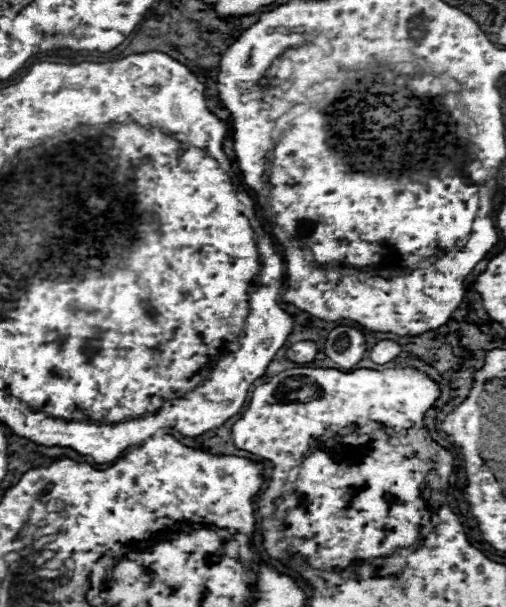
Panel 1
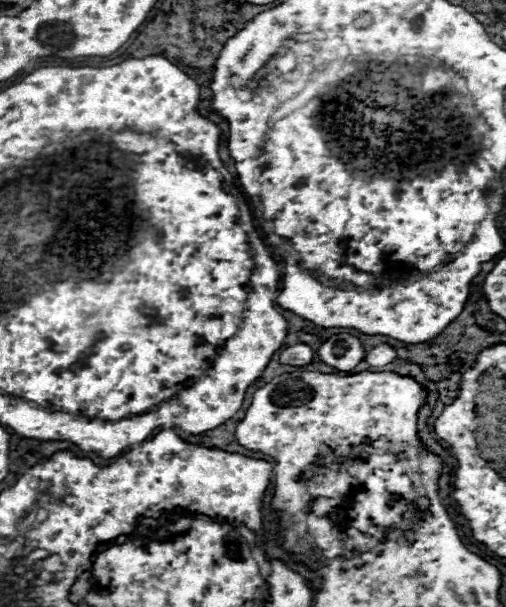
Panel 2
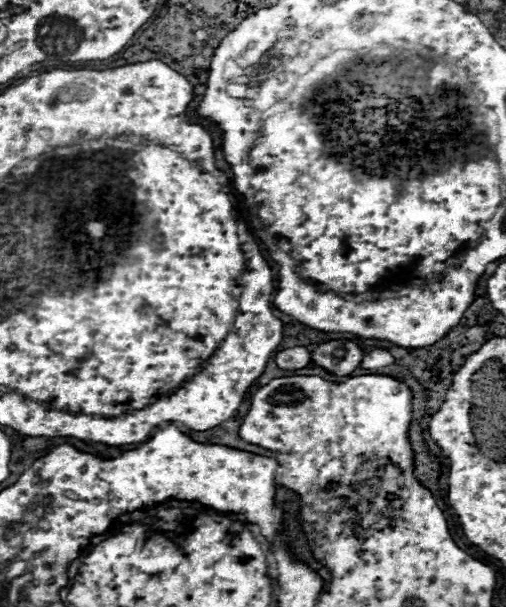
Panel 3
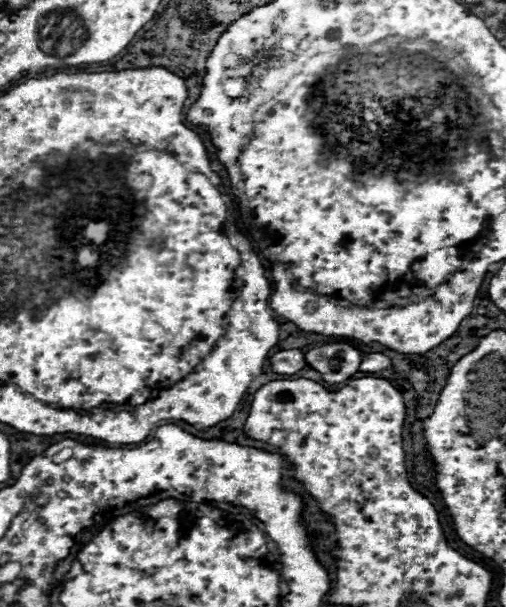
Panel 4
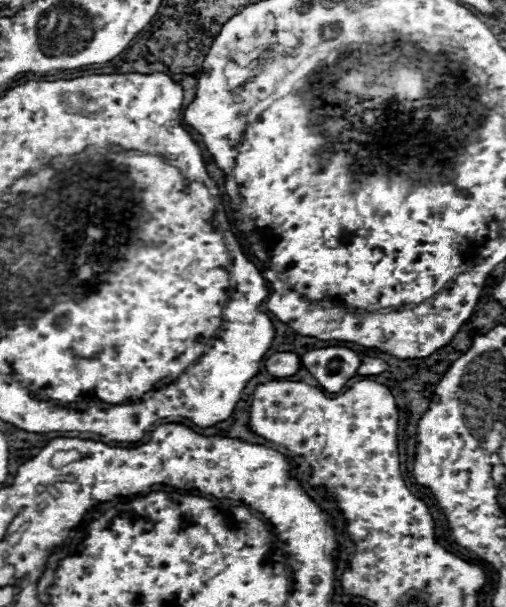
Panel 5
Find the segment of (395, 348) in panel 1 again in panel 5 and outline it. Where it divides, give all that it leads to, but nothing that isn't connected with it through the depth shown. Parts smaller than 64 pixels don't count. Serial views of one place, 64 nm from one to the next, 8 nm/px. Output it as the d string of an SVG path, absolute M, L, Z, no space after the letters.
M366 356L366 358L362 358L362 364L360 364L360 368L358 368L358 374L360 374L360 376L376 376L376 374L382 374L382 372L386 372L386 370L388 370L388 364L386 364L384 360Z

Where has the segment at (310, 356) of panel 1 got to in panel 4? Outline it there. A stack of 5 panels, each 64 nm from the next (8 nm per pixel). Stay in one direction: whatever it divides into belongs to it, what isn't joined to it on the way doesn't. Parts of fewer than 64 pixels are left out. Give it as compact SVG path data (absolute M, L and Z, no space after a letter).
M282 350L270 356L270 366L276 374L294 374L306 366L304 352L300 350Z

